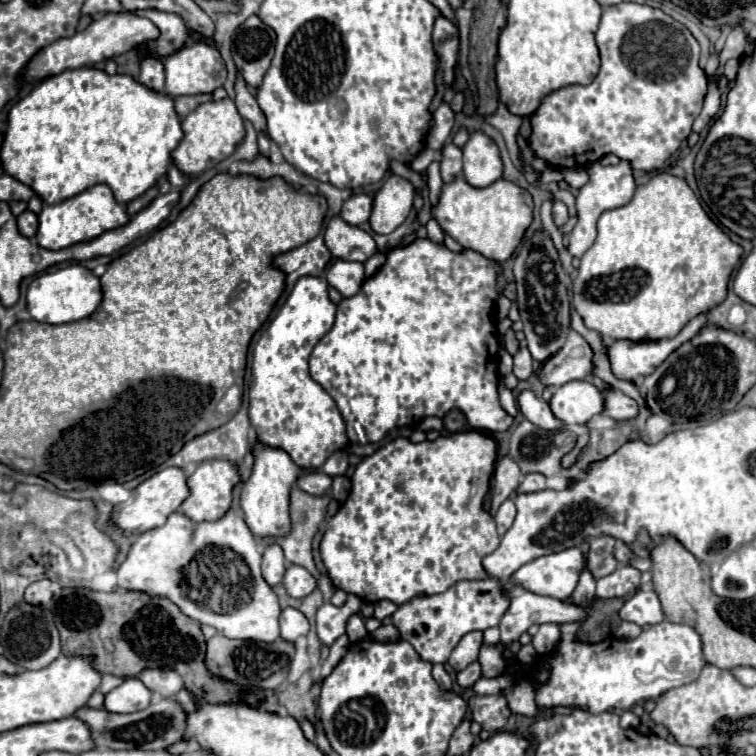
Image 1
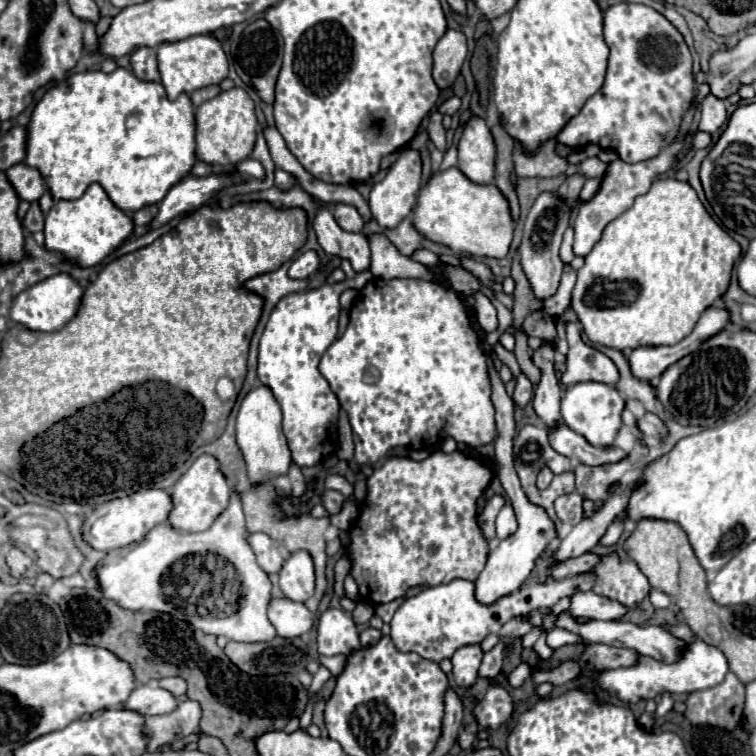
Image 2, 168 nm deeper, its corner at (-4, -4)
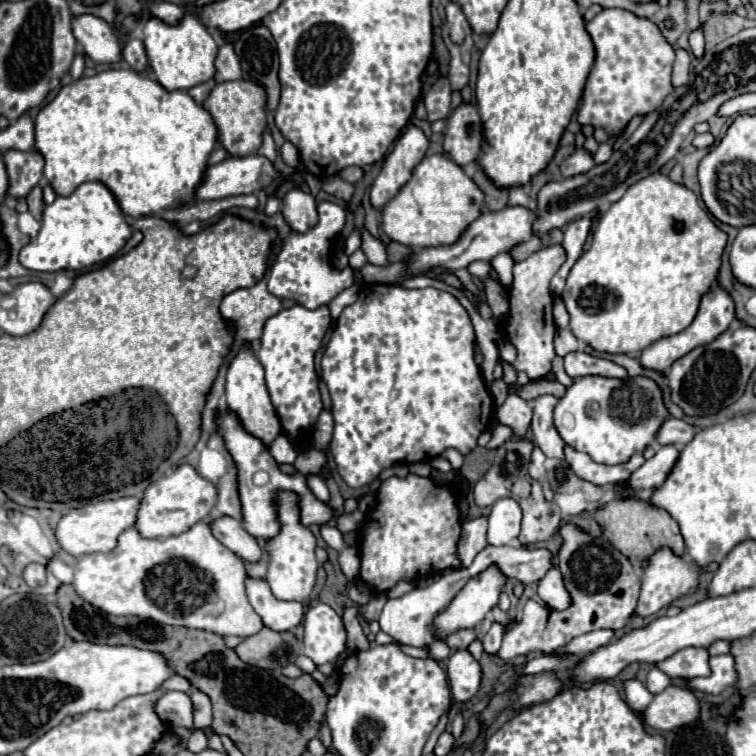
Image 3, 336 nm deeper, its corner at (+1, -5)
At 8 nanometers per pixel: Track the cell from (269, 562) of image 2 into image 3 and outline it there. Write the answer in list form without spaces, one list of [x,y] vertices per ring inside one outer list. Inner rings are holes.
[[[220,515],[210,521],[210,529],[214,537],[238,557],[252,561],[252,563],[260,559],[262,547],[256,543],[254,537],[250,537],[250,533],[246,533],[246,529],[242,529],[242,523],[238,519]]]

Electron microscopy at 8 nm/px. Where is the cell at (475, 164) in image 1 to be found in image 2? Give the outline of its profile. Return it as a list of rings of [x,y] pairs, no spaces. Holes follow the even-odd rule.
[[[471,118],[465,124],[457,168],[475,184],[491,184],[495,180],[495,142],[483,118]]]

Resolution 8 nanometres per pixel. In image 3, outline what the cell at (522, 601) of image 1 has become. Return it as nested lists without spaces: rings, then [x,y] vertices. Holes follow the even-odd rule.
[[[682,649],[674,653],[674,657],[668,657],[666,661],[658,663],[668,677],[672,679],[694,679],[694,677],[708,677],[710,675],[710,655],[706,649]]]

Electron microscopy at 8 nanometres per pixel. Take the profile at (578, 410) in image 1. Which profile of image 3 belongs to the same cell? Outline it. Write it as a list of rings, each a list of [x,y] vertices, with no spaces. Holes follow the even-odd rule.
[[[642,375],[636,381],[630,377],[580,377],[568,387],[554,409],[554,425],[564,443],[604,465],[620,465],[630,461],[634,453],[644,453],[656,441],[656,433],[668,417],[662,389],[656,381]]]

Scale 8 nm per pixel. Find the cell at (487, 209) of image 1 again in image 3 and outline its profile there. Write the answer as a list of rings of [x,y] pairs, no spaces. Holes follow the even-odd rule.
[[[426,155],[412,171],[410,181],[380,209],[382,231],[396,243],[412,249],[422,249],[426,245],[446,245],[446,241],[456,241],[458,233],[480,215],[484,203],[482,191],[476,183],[446,155]]]

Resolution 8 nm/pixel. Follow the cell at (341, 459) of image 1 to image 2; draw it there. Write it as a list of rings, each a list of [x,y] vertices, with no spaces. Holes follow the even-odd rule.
[[[329,474],[326,476],[325,488],[334,489],[341,492],[346,498],[349,498],[353,494],[353,486],[342,476],[338,474]]]

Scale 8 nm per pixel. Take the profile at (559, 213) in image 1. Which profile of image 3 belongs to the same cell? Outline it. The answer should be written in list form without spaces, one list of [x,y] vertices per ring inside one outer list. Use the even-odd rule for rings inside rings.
[[[584,147],[582,149],[576,149],[570,157],[566,157],[560,165],[560,171],[564,177],[572,177],[572,175],[580,175],[580,173],[586,173],[588,169],[594,167],[594,157],[590,151],[586,151]]]

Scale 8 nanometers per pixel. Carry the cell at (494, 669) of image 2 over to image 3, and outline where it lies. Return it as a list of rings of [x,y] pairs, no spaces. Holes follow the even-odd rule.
[[[492,623],[492,627],[490,627],[490,631],[484,635],[484,639],[482,639],[482,645],[484,645],[484,651],[488,651],[490,655],[494,655],[494,653],[498,653],[498,649],[500,649],[500,643],[502,643],[502,637],[504,637],[504,627],[500,625],[500,623]]]

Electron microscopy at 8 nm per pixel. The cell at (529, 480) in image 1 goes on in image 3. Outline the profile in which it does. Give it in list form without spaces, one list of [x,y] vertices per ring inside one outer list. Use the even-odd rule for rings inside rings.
[[[534,447],[532,457],[530,457],[530,463],[528,463],[528,471],[530,471],[530,477],[532,479],[540,479],[546,473],[544,461],[546,461],[546,455],[538,447]]]

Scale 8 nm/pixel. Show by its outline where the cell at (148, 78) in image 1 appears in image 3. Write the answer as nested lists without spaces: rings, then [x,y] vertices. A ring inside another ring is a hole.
[[[128,39],[124,49],[122,49],[124,61],[134,69],[134,71],[144,71],[148,65],[148,57],[146,57],[146,49],[144,43],[140,39]]]

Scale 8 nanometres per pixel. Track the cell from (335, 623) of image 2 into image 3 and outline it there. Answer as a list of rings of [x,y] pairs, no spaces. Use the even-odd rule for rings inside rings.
[[[316,603],[304,613],[304,655],[316,665],[336,661],[346,649],[346,629],[342,617],[328,605]]]

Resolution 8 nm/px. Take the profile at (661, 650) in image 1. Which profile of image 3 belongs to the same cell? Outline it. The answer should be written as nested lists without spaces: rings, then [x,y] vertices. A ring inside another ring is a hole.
[[[732,655],[710,657],[710,667],[712,667],[710,677],[698,677],[698,679],[688,681],[688,687],[692,691],[718,695],[728,687],[736,687],[738,675],[736,675],[736,669],[734,669],[734,657]]]

